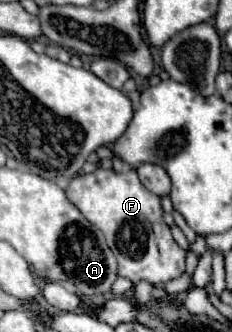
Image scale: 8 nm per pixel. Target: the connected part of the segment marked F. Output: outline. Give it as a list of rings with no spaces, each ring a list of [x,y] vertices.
[[[97,169],[87,175],[77,175],[65,191],[85,219],[103,231],[107,245],[119,261],[121,277],[127,277],[133,283],[147,279],[149,283],[159,285],[185,273],[185,251],[175,243],[169,225],[163,221],[161,199],[143,187],[133,169],[125,173]]]

